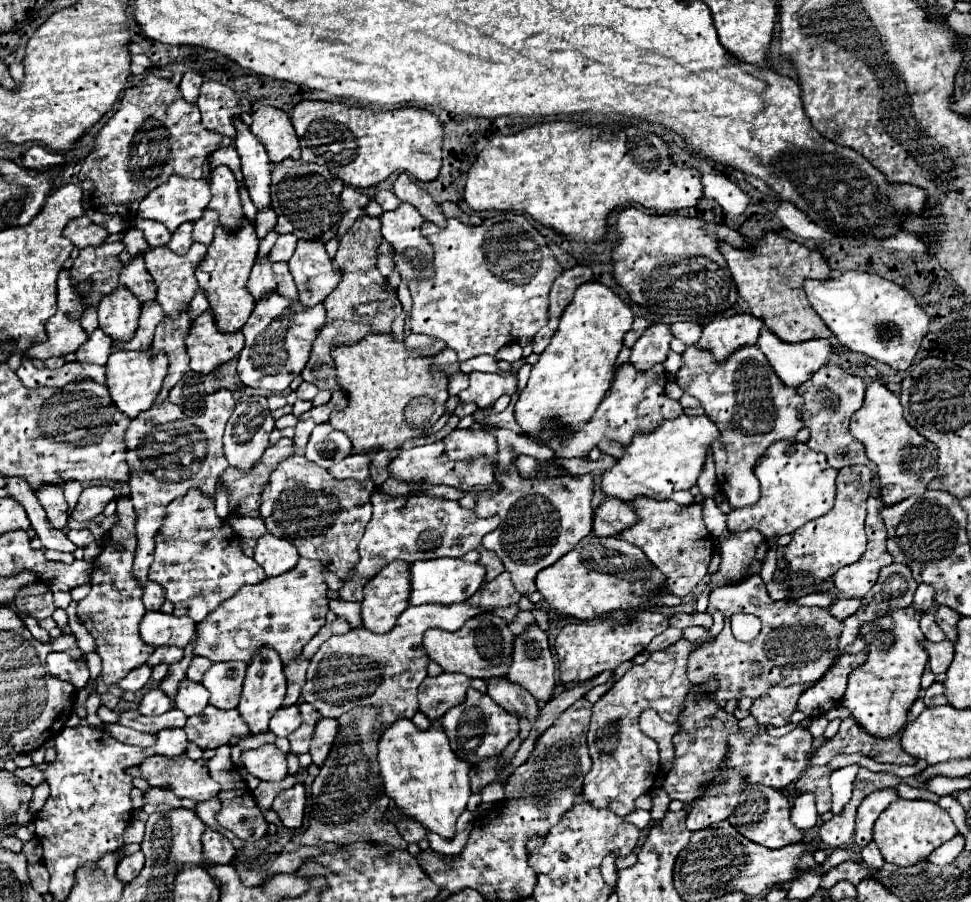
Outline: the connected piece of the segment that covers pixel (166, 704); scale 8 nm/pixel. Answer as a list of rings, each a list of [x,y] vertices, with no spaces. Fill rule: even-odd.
[[[151,688],[151,690],[143,696],[143,700],[141,700],[141,704],[139,704],[139,712],[145,714],[145,716],[163,714],[163,712],[167,712],[171,706],[173,706],[171,698],[169,698],[161,688]]]

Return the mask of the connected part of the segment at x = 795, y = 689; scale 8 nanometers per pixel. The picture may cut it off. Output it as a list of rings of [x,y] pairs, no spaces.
[[[793,684],[793,686],[777,686],[771,688],[767,694],[757,698],[751,706],[751,714],[761,726],[769,726],[773,716],[783,716],[789,718],[797,710],[797,698],[801,696],[803,686]]]

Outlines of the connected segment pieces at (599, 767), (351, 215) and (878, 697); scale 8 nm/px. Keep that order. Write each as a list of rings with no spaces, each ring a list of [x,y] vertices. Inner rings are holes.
[[[681,638],[669,648],[649,654],[645,664],[635,664],[593,704],[591,726],[587,732],[593,766],[583,782],[583,798],[589,804],[625,816],[635,810],[635,798],[651,790],[659,774],[659,744],[639,730],[637,718],[643,710],[653,708],[665,722],[671,724],[677,720],[683,700],[693,686],[687,678],[687,658],[699,646],[703,644]]]
[[[345,186],[345,190],[341,192],[341,200],[343,200],[345,212],[343,212],[343,220],[341,220],[341,224],[339,224],[339,238],[347,232],[349,224],[353,224],[355,216],[365,214],[365,206],[367,206],[367,202],[369,202],[369,196],[357,192],[357,190],[351,188],[351,186]]]
[[[915,608],[889,610],[881,614],[875,624],[885,624],[895,636],[895,642],[889,650],[877,650],[873,644],[867,646],[867,660],[849,676],[849,684],[843,696],[843,704],[851,710],[853,718],[873,736],[889,738],[895,736],[907,724],[907,710],[915,702],[921,690],[921,674],[927,666],[927,650],[921,644],[925,640],[919,628],[921,612]]]

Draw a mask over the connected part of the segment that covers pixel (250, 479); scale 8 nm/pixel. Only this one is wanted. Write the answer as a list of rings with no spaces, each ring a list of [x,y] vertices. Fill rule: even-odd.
[[[271,444],[249,472],[243,474],[237,468],[227,468],[221,474],[221,480],[231,490],[231,512],[239,516],[259,516],[261,494],[269,480],[269,474],[277,468],[281,460],[285,460],[293,452],[293,444]]]

